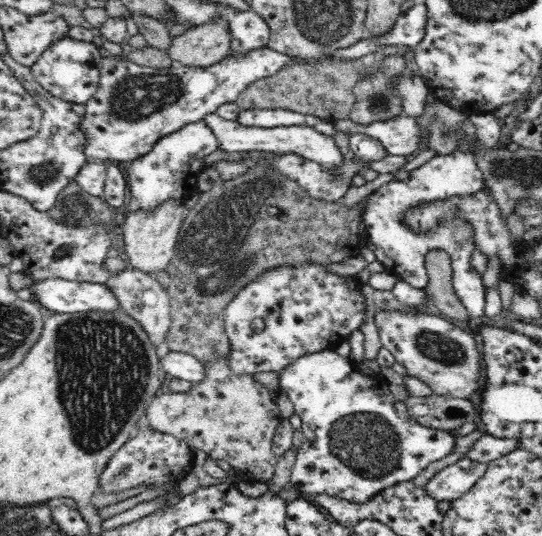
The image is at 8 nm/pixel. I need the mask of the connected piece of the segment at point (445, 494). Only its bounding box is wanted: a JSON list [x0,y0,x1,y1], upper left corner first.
[424,458,487,502]

